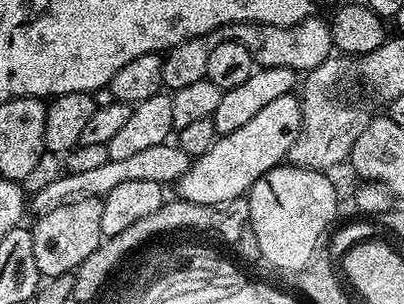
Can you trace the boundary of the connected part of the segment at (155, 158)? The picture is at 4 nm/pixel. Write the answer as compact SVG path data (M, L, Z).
M171 141L154 144L151 148L145 148L143 152L129 156L126 160L108 160L106 164L87 172L61 173L61 178L46 183L33 198L31 195L30 210L31 213L33 210L33 215L39 216L62 204L73 202L76 198L100 198L126 180L152 180L161 184L175 184L191 168L193 161L189 154L182 152L179 144L173 144Z

